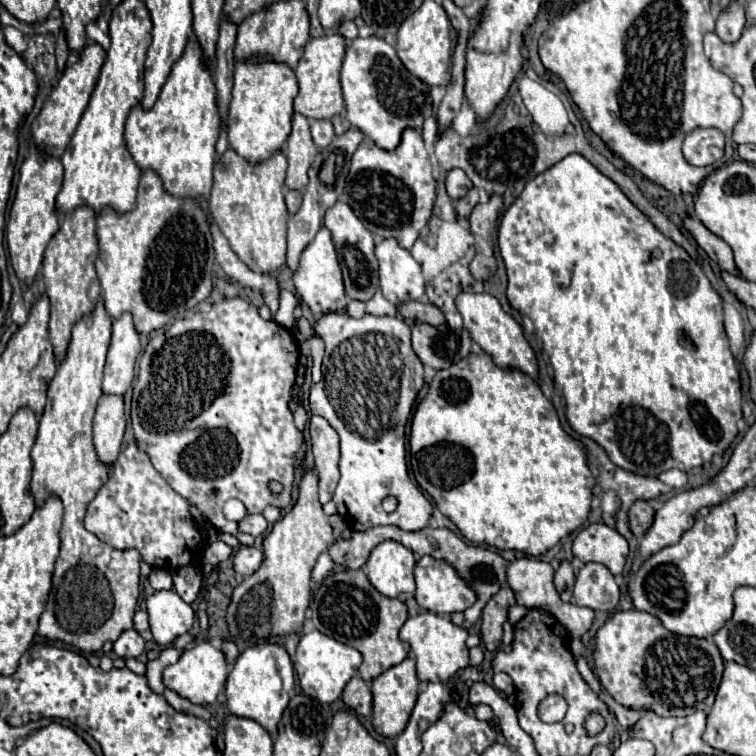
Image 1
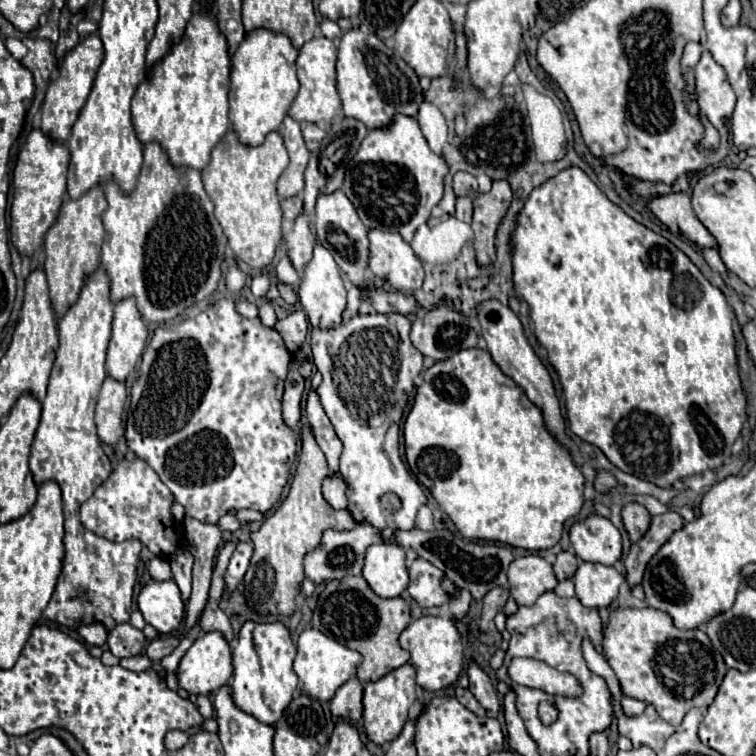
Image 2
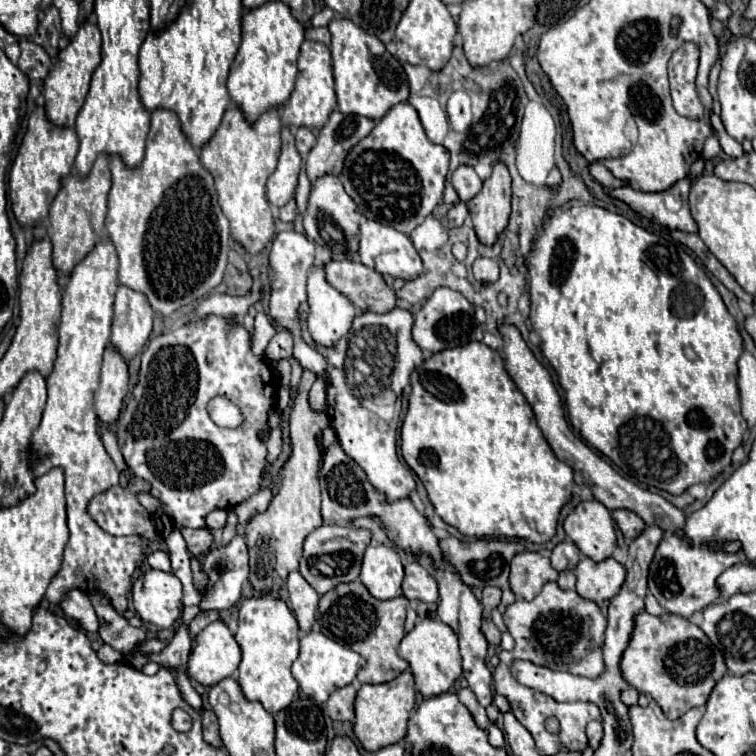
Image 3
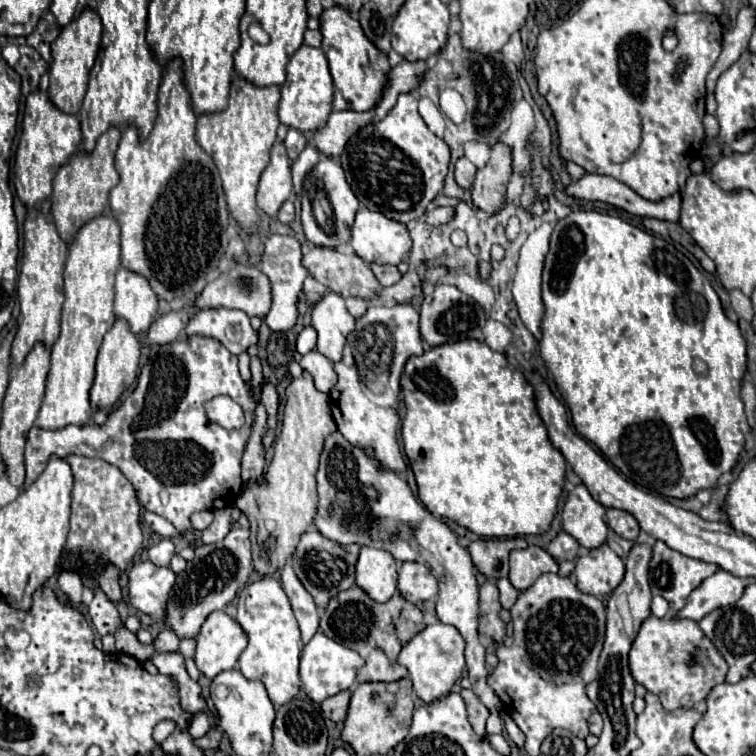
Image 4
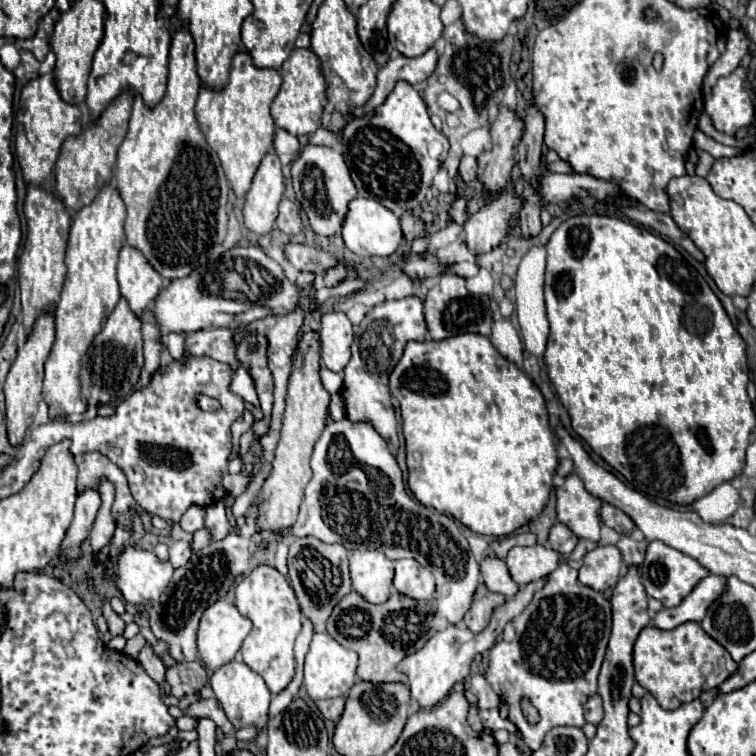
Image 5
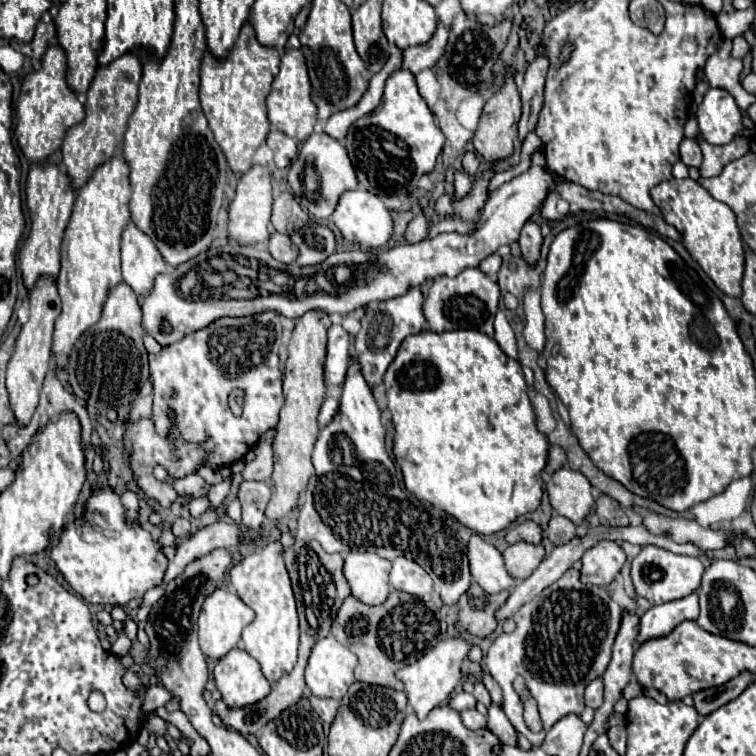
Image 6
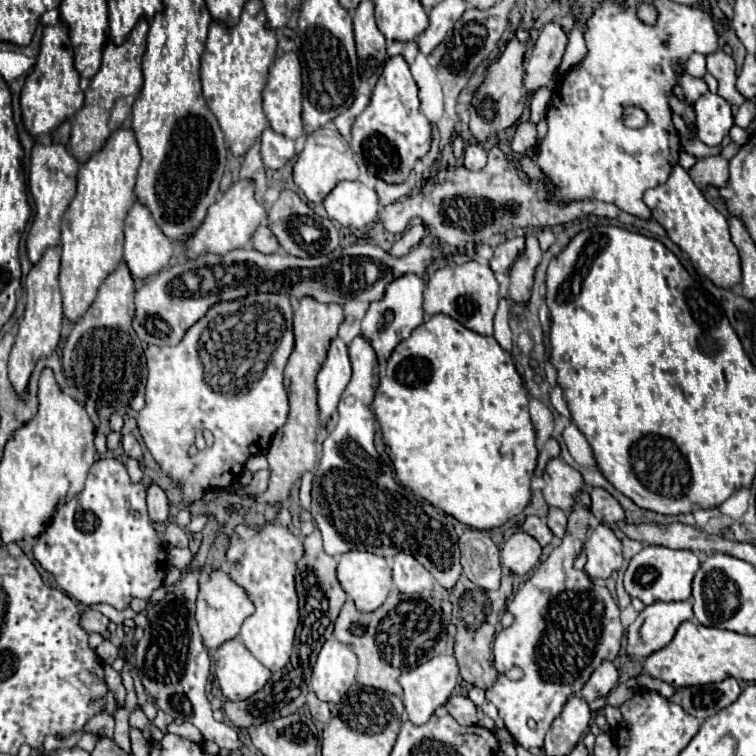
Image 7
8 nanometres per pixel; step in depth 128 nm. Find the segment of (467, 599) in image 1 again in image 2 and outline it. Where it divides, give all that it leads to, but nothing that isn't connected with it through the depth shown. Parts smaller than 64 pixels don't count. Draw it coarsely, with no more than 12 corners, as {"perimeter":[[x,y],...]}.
{"perimeter":[[424,558],[410,568],[408,594],[422,606],[440,606],[448,594],[442,572]]}

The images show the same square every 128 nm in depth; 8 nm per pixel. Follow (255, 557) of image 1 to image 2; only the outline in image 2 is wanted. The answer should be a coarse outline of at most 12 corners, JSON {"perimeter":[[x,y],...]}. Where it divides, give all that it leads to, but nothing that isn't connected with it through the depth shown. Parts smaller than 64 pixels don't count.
{"perimeter":[[238,542],[224,574],[226,594],[242,582],[252,544]]}

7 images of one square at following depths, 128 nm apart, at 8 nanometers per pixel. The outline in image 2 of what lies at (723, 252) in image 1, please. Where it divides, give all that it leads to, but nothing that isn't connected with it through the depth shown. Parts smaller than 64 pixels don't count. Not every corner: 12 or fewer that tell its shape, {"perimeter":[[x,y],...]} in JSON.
{"perimeter":[[686,192],[650,198],[646,206],[670,230],[716,248]]}

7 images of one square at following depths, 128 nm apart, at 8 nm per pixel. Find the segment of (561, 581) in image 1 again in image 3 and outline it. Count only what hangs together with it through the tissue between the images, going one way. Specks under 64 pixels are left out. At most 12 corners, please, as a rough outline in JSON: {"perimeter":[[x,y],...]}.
{"perimeter":[[566,538],[550,554],[554,570],[574,570],[580,550]]}

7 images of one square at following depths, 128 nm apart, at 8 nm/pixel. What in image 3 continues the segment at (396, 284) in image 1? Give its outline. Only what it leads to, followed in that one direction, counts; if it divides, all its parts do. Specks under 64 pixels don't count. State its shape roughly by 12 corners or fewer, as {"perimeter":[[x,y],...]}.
{"perimeter":[[360,220],[362,264],[394,278],[422,274],[404,232]]}

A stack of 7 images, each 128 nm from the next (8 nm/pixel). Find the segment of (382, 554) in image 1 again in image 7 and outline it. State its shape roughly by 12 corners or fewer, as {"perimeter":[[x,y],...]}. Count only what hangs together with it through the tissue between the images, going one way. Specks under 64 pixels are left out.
{"perimeter":[[350,550],[338,582],[360,612],[382,606],[392,584],[384,556]]}

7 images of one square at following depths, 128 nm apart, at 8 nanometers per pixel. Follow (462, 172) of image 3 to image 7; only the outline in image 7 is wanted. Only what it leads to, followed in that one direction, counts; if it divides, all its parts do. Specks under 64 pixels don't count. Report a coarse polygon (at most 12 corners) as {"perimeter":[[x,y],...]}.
{"perimeter":[[480,142],[466,146],[464,166],[482,170],[486,150]]}

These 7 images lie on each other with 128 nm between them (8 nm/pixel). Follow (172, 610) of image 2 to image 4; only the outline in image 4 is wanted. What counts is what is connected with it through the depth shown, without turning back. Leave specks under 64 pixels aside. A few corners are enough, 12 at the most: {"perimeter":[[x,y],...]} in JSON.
{"perimeter":[[150,560],[134,564],[130,604],[162,620],[176,574]]}

